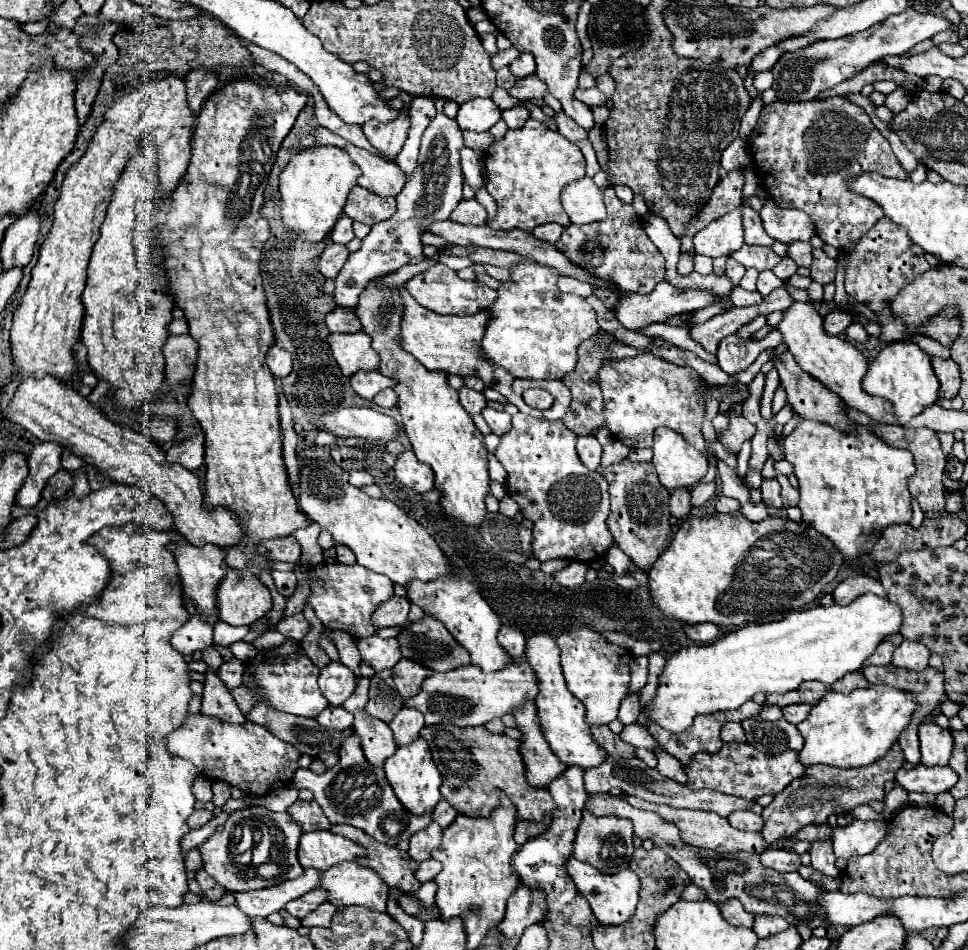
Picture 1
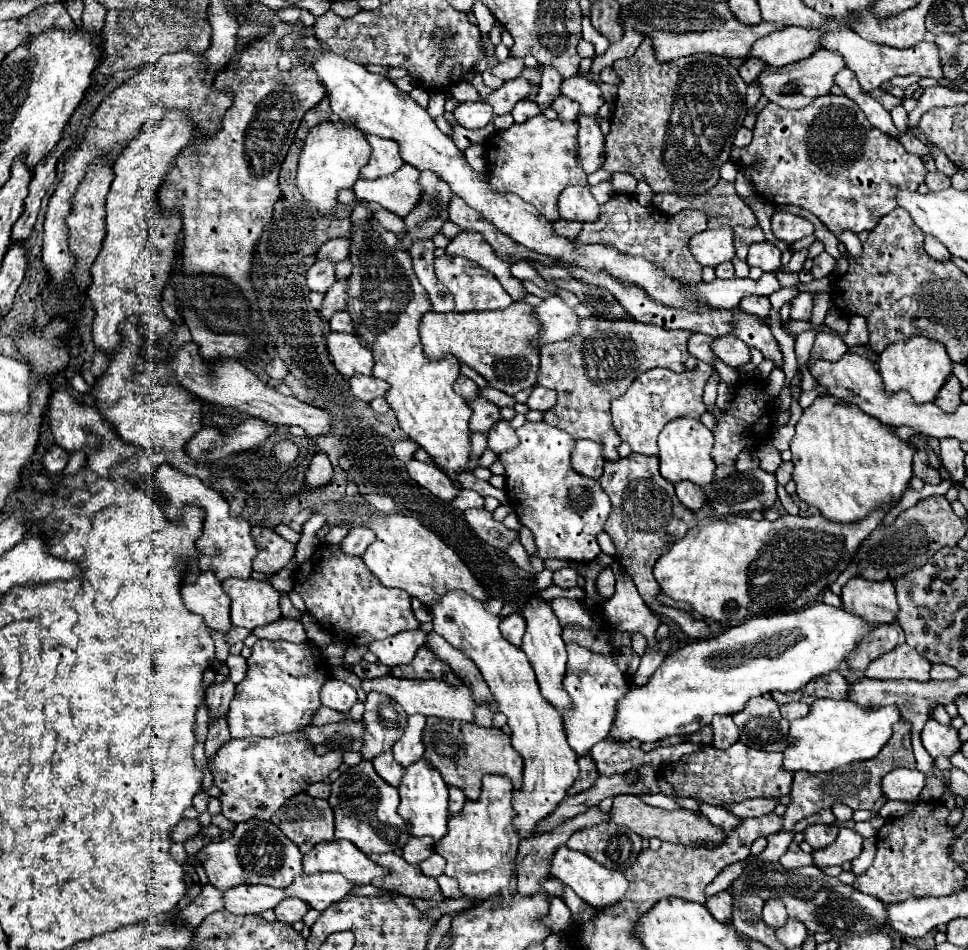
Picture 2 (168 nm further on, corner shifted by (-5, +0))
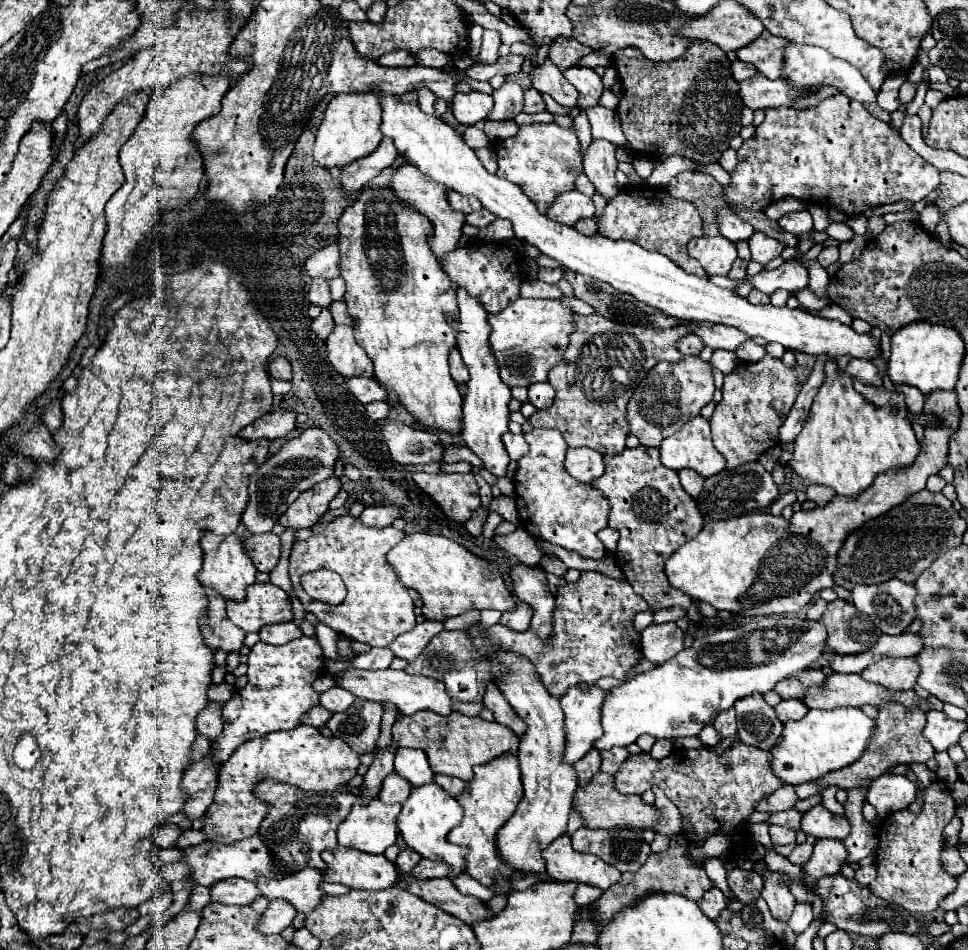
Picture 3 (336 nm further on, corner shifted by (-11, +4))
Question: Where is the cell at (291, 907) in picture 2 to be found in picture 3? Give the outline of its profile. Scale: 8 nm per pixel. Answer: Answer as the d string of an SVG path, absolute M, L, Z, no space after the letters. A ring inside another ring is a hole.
M274 900L268 904L256 928L262 934L280 934L284 928L292 924L294 916L296 912L294 908L290 908L290 904L286 904L286 900Z

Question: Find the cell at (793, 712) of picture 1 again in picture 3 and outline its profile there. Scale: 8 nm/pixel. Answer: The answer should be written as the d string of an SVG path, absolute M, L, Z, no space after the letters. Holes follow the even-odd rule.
M782 700L774 710L776 710L776 716L780 722L800 720L808 712L808 708L800 700Z

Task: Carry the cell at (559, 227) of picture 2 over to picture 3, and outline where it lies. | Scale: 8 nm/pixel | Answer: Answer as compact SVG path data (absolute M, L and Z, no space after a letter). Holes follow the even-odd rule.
M584 218L584 220L578 220L576 226L574 226L578 232L582 232L584 236L594 236L598 232L598 226L596 226L596 220L594 218Z

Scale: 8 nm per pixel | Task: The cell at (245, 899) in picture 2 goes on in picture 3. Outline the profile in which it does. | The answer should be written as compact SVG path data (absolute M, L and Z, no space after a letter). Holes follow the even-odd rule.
M220 880L218 884L210 886L210 900L220 904L236 904L248 906L254 898L258 898L258 888L250 880Z

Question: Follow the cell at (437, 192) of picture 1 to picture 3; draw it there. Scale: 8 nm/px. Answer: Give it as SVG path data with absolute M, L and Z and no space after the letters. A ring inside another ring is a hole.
M324 308L324 310L320 312L320 316L312 322L312 330L314 330L314 334L316 334L316 340L318 340L318 342L324 342L326 336L332 332L332 328L334 328L334 320L332 320L332 316L330 316L330 310Z

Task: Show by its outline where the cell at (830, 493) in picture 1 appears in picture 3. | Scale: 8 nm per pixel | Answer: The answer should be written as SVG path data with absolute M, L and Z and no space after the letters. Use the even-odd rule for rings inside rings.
M852 358L840 372L836 360L828 360L824 368L826 378L812 402L802 432L794 442L790 466L808 484L824 484L834 488L836 494L856 496L874 482L876 474L890 468L910 466L920 452L920 444L908 420L908 408L902 392L894 392L890 398L890 402L898 402L896 410L892 404L876 406L854 390L854 378L868 384L882 382L872 362Z

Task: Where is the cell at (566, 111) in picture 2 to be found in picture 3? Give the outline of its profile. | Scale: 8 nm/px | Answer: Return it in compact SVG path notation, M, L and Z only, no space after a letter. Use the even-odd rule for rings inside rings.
M546 58L542 64L536 64L536 68L530 72L530 80L538 92L552 96L560 106L576 106L578 92L574 92L574 86L562 76L550 58Z

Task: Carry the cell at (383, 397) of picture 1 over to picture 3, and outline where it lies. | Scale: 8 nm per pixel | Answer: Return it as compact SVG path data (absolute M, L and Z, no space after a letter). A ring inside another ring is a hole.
M372 402L366 406L366 414L372 420L384 420L388 416L388 410L390 410L390 406L386 402Z

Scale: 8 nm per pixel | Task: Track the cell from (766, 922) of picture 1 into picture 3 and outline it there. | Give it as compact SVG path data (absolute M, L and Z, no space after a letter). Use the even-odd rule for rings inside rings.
M766 872L764 874L764 888L762 888L762 898L766 900L772 916L780 922L788 922L790 914L794 910L794 896L788 890L782 872Z

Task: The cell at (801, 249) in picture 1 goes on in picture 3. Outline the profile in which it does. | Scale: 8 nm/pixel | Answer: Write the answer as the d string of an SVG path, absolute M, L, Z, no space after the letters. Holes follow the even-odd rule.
M832 222L832 224L826 228L826 232L828 232L830 238L834 238L834 240L838 240L838 242L852 240L852 236L854 236L852 228L850 228L848 224L844 224L844 222Z

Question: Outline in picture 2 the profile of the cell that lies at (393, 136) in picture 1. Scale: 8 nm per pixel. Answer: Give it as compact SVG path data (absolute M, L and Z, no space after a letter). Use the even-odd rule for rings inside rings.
M366 136L366 140L372 146L370 162L362 168L360 178L378 178L396 172L404 160L400 158L400 148L394 140L380 138L380 136Z

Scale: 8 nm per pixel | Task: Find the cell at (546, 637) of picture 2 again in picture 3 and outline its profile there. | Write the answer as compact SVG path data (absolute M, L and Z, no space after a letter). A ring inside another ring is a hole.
M516 564L510 570L510 580L514 586L514 596L534 608L534 618L530 626L538 632L538 636L550 636L554 596L548 590L546 572L542 572L542 568L538 566Z

